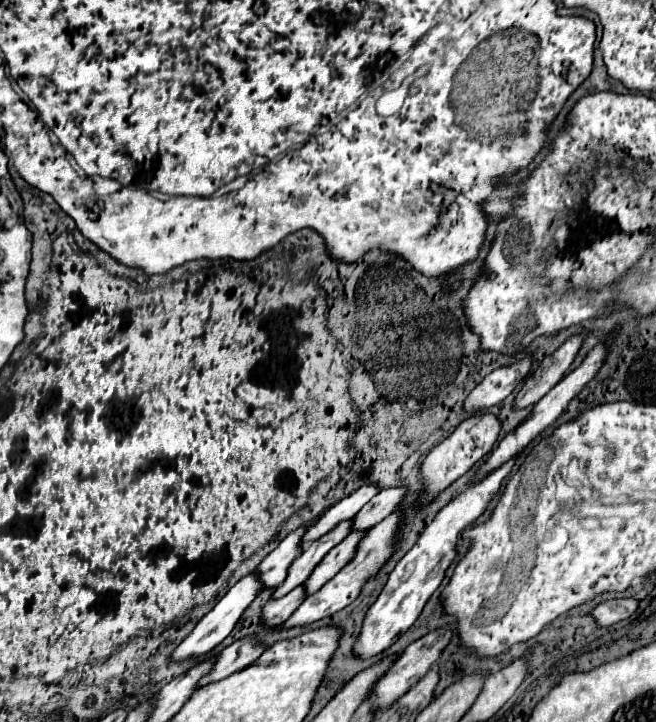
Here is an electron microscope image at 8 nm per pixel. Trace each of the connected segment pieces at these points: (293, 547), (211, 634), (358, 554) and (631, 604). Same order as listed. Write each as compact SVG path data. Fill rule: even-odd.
M299 527L297 531L289 533L261 563L259 563L259 571L263 571L263 589L275 589L277 585L283 583L283 579L287 577L287 567L291 565L291 561L301 553L301 537L305 533L305 527Z
M249 573L247 577L243 577L239 583L235 583L227 593L225 597L195 625L195 629L171 651L171 661L187 661L187 659L197 659L197 657L203 657L207 655L209 651L213 651L235 627L235 623L239 621L241 613L245 611L245 607L259 595L261 591L261 583L257 579L255 573Z
M391 513L387 519L383 519L383 523L377 523L375 527L371 527L367 531L367 535L359 541L359 551L355 551L355 559L351 559L351 563L347 563L347 567L343 567L343 571L339 571L331 581L327 581L315 595L307 597L295 611L295 615L291 615L285 623L281 623L277 627L277 631L285 631L285 629L293 629L293 627L305 627L311 625L323 617L331 617L333 613L341 611L343 607L347 607L349 603L355 601L355 597L359 595L361 587L365 585L365 581L373 575L377 575L377 571L385 565L385 561L391 557L393 553L393 545L395 545L395 531L399 527L401 521L401 513Z
M611 599L599 605L593 611L593 617L597 619L599 625L609 627L613 623L619 623L623 619L629 619L637 611L637 601L635 599Z

